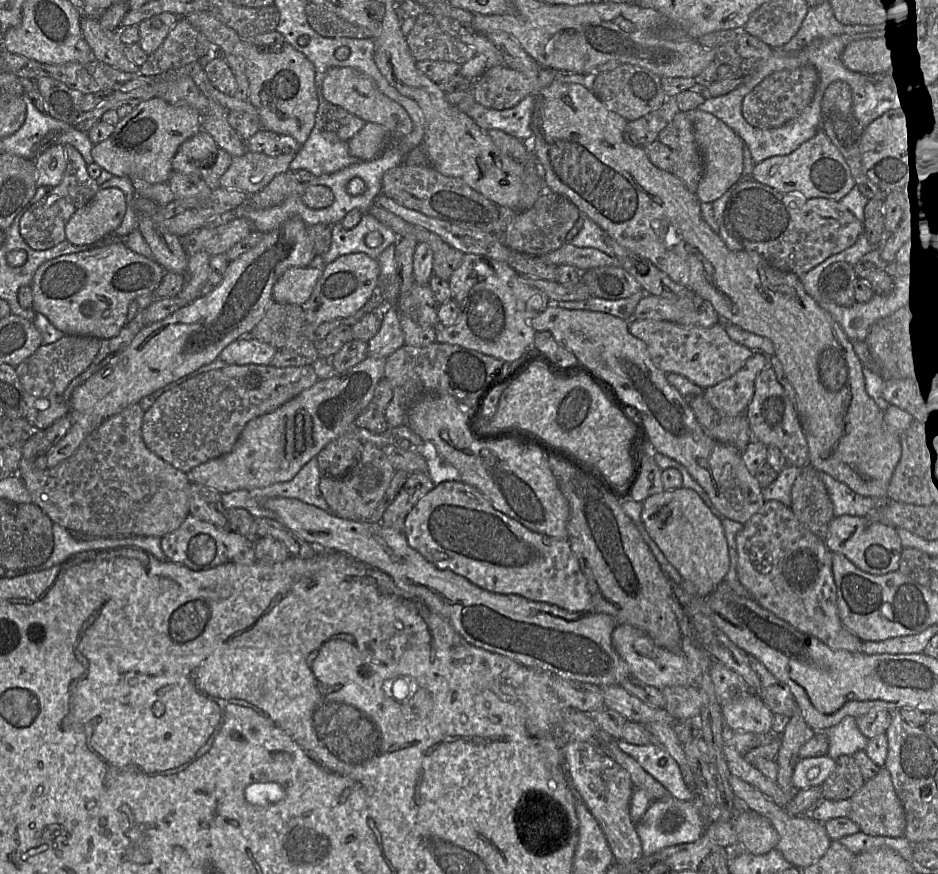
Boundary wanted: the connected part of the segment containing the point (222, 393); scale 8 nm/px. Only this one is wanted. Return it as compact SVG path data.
M226 365L200 374L163 393L144 414L142 438L148 449L187 474L196 466L232 451L246 424L252 419L275 411L302 391L312 387L319 378L312 365L273 367L270 365Z

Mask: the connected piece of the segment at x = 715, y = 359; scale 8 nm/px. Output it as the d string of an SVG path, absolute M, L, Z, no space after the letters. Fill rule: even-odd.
M636 319L629 322L629 331L647 345L651 360L659 370L680 374L704 390L730 378L754 354L732 340L721 321L711 327L698 327Z

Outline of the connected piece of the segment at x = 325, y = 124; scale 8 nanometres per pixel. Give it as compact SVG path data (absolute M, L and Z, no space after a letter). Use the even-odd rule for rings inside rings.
M328 101L317 111L315 126L331 143L349 141L366 124L364 120Z

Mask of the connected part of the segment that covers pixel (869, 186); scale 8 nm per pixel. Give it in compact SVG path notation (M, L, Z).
M843 81L832 82L825 90L821 100L821 120L820 130L822 130L832 144L839 150L846 161L851 176L859 191L869 199L879 199L884 201L886 193L881 191L864 174L861 163L860 139L863 127L852 112L852 92L849 85Z

